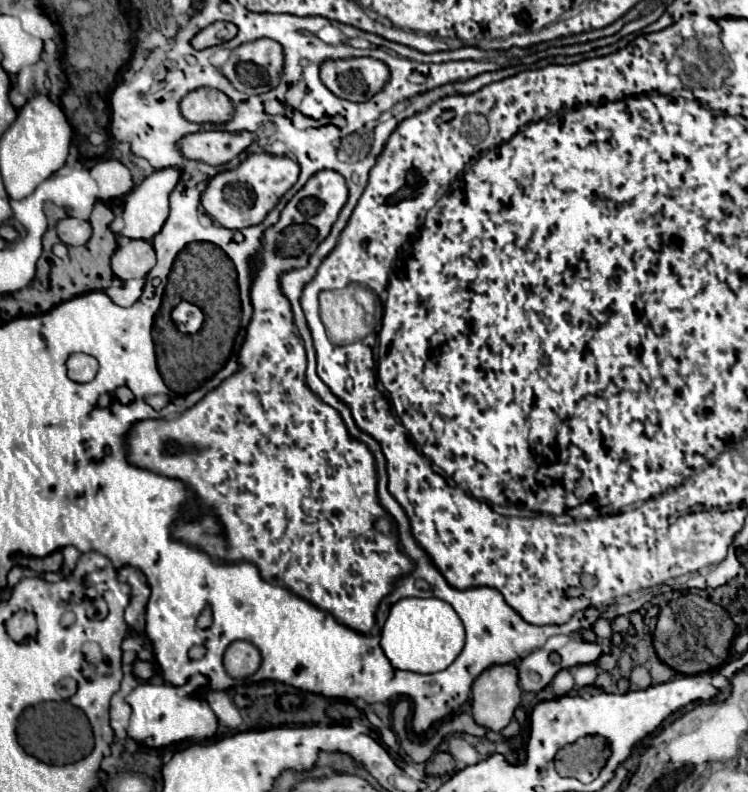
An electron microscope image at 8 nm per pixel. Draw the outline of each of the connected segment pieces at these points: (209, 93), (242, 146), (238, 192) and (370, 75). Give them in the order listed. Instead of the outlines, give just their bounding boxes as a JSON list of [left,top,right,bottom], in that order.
[[181,87,235,123],[181,131,253,165],[201,153,299,229],[321,57,389,103]]

